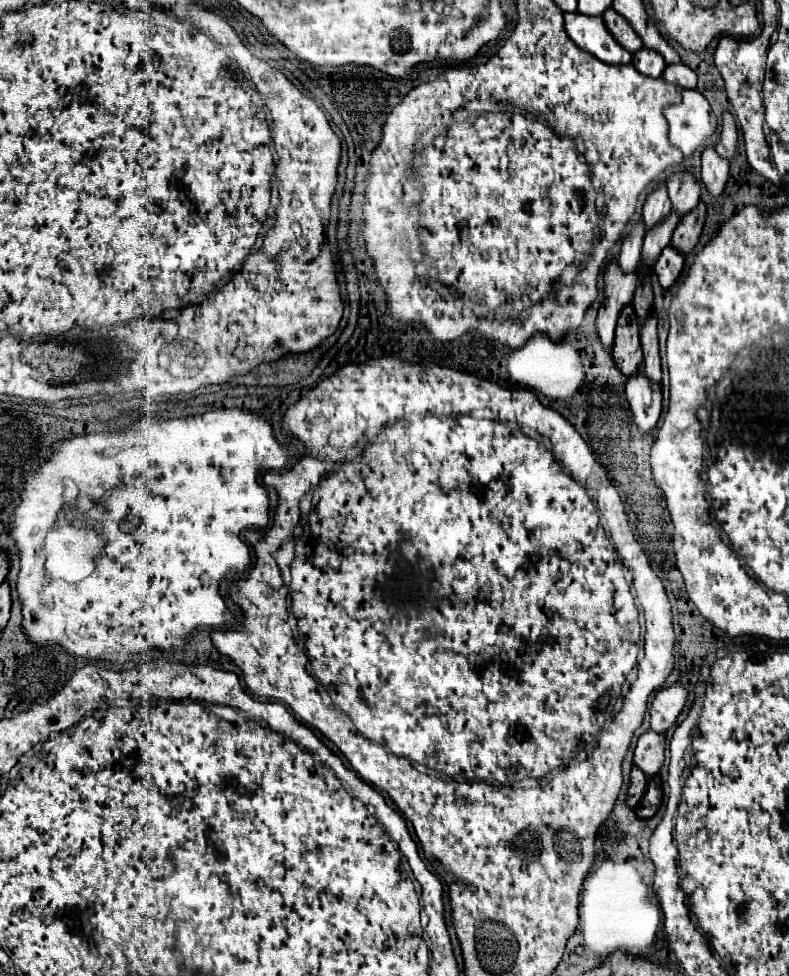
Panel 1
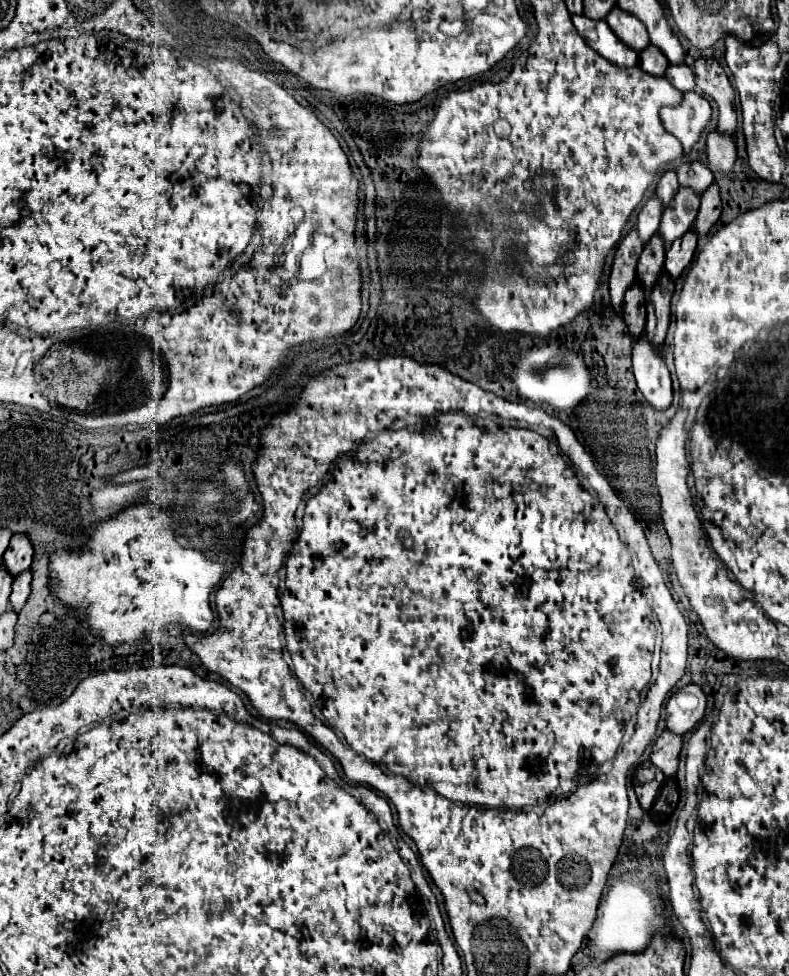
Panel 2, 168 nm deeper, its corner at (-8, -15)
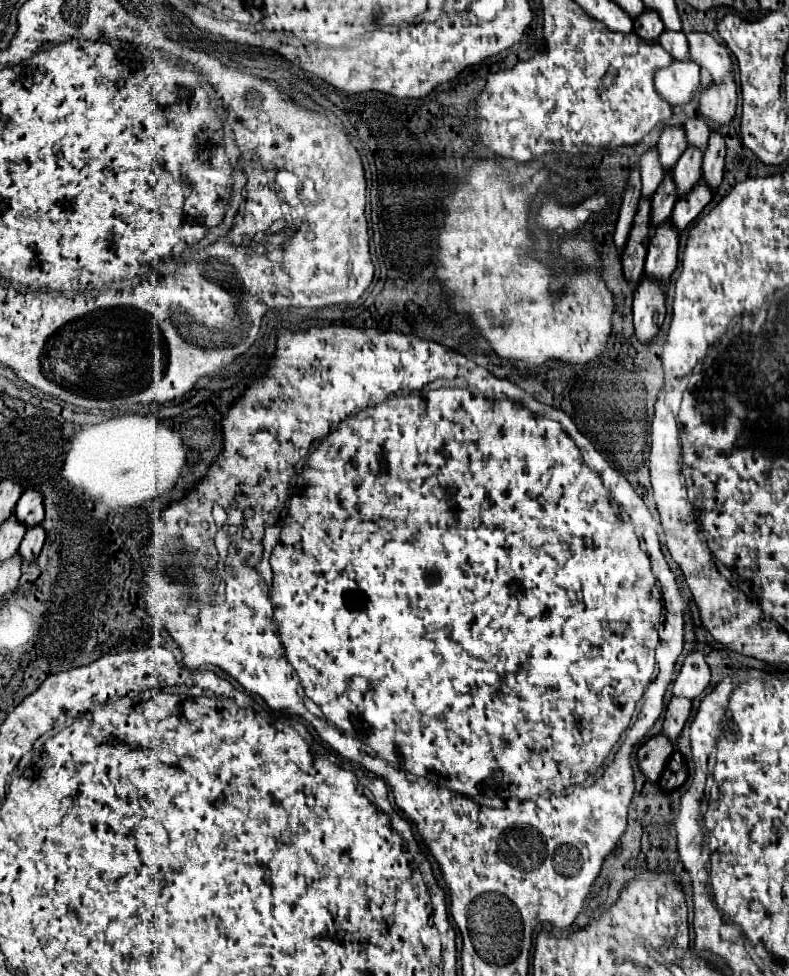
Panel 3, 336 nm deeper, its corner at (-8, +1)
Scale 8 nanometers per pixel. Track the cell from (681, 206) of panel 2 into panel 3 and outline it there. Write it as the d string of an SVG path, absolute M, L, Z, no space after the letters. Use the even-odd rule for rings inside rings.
M687 148L677 164L673 166L673 176L677 182L679 196L689 192L701 178L701 162L703 162L703 152L699 148Z

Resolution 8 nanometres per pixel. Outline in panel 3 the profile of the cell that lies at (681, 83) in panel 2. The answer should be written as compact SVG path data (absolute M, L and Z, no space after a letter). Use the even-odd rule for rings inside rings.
M665 30L659 44L675 58L675 60L687 60L689 58L689 44L683 32L669 32Z

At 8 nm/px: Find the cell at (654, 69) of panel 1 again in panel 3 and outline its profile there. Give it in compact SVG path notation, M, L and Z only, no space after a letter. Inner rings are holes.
M645 10L637 20L635 20L635 34L645 38L645 40L657 40L661 36L661 32L665 30L665 26L661 24L661 18L657 16L657 12L649 12Z

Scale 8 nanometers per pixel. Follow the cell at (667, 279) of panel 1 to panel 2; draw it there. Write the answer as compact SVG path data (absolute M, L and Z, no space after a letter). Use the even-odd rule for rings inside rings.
M687 232L683 238L675 240L669 248L667 248L667 256L665 256L665 272L669 272L669 276L673 276L673 280L677 280L683 270L691 264L693 254L697 248L697 236L691 232Z

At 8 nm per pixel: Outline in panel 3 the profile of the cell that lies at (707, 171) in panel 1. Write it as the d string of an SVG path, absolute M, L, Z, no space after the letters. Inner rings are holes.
M725 76L721 84L713 82L709 88L705 88L701 92L699 104L701 104L701 114L713 120L715 124L723 126L731 122L737 108L737 86L733 76Z

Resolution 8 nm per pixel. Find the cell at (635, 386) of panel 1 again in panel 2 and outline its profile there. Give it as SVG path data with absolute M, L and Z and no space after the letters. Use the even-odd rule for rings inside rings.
M645 336L633 344L633 374L643 398L657 412L665 412L673 400L669 370Z

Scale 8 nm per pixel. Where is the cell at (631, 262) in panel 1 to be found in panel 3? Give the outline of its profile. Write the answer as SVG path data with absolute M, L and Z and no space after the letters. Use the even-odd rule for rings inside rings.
M651 146L645 154L641 154L639 168L641 168L641 180L643 180L643 196L649 198L653 196L653 192L657 190L657 186L665 176L665 170L661 168L661 162L657 156L657 146Z

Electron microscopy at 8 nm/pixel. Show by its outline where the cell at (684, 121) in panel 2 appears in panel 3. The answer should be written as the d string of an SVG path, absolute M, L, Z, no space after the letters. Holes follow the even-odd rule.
M673 60L669 68L655 72L655 88L671 106L689 102L691 96L701 90L699 66L691 60Z

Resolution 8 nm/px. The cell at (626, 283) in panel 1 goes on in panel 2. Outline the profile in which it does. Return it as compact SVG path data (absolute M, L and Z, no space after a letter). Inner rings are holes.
M631 230L619 244L615 252L615 262L609 276L609 292L611 292L611 304L617 314L623 312L623 298L629 286L637 280L637 260L643 252L643 242L637 236L637 230Z

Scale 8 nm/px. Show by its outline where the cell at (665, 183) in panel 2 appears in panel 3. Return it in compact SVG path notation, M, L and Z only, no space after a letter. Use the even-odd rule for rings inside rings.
M665 126L657 142L657 148L659 148L659 158L661 158L663 168L671 170L673 164L683 154L683 150L687 148L683 126Z

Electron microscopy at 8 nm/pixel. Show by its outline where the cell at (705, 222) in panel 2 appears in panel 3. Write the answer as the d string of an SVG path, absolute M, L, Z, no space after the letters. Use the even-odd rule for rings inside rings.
M711 132L703 156L703 178L711 188L717 188L723 180L723 162L725 162L725 140L719 132Z

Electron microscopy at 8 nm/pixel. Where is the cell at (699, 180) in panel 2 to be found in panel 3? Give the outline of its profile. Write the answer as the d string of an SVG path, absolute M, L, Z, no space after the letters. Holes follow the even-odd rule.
M695 116L695 118L689 118L685 122L685 134L687 134L689 144L695 144L703 150L707 146L707 138L709 138L711 130L709 130L707 122L701 116Z

